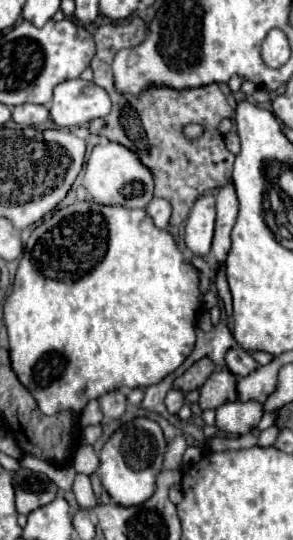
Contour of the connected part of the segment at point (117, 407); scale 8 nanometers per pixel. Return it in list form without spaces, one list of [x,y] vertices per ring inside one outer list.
[[[113,390],[99,398],[99,408],[101,408],[105,420],[121,418],[125,414],[125,406],[127,406],[127,398],[121,390]]]

